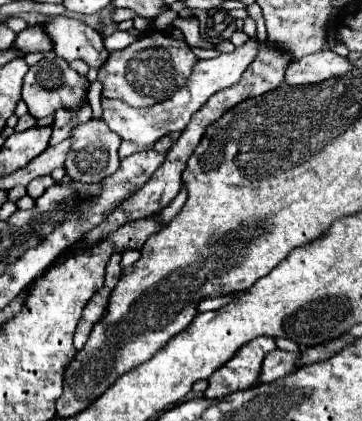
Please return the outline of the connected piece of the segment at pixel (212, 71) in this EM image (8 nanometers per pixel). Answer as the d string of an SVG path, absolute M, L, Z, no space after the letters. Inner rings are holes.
M250 37L244 45L236 47L232 53L224 53L218 55L214 59L206 59L206 61L198 61L198 65L194 65L194 73L188 77L186 85L176 91L170 99L162 101L160 105L152 105L150 109L130 109L130 105L126 105L124 101L114 101L114 99L106 99L102 97L102 119L110 125L110 129L114 129L114 133L118 133L124 141L134 141L138 145L154 145L154 141L158 141L160 137L172 133L172 131L182 131L190 117L218 91L232 87L240 81L242 73L246 71L246 67L254 61L254 57L260 51L260 39Z

